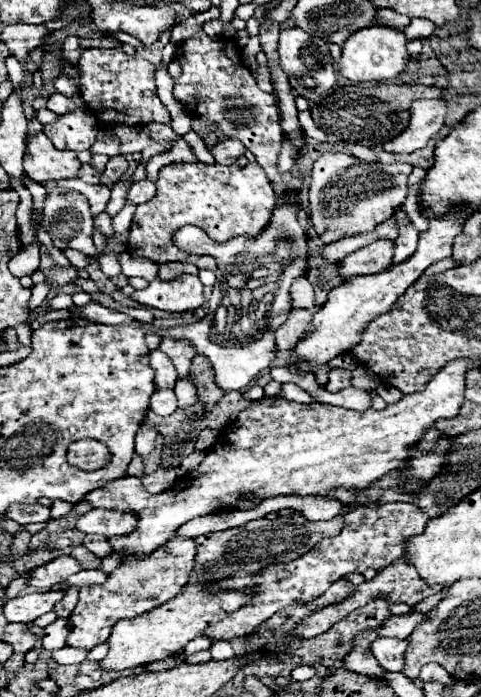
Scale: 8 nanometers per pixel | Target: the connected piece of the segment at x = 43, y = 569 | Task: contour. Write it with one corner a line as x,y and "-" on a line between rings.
59,555
53,561
49,561
49,563
41,565
41,567
37,567
37,569
33,569
29,583
33,587
37,587
39,591
49,591
53,585
57,585
59,581
63,581
63,579
79,573
81,569
83,567
81,567
81,563
75,557
71,557
71,555

